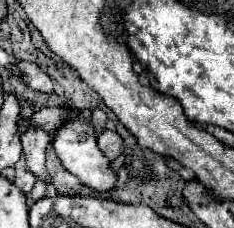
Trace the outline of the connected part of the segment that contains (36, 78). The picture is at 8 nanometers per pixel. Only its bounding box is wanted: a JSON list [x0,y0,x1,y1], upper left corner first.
[17,61,55,95]

